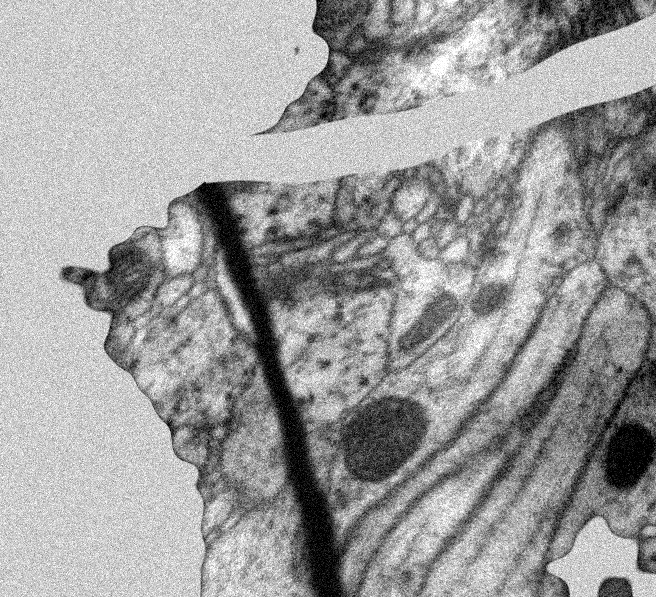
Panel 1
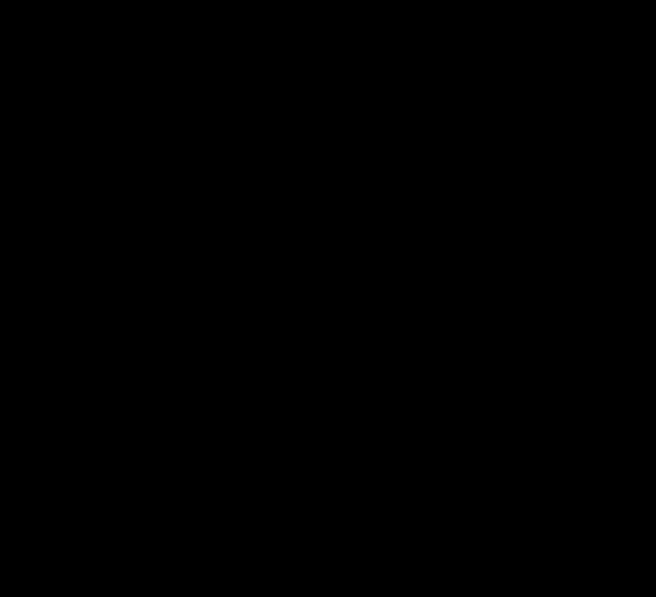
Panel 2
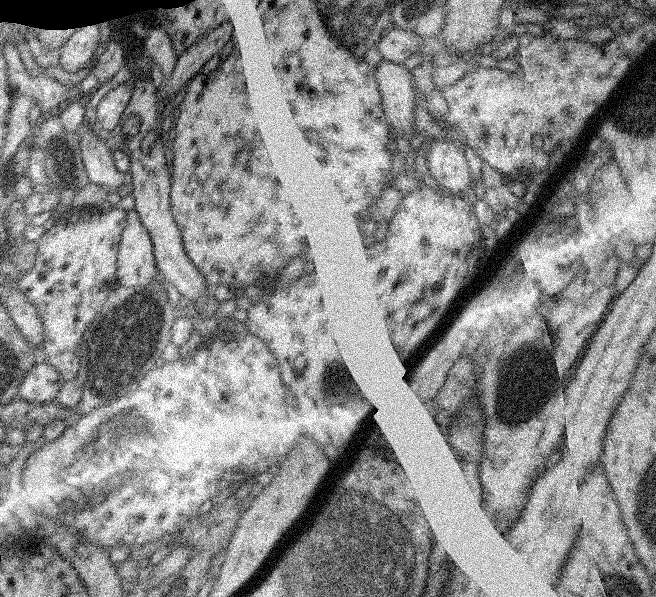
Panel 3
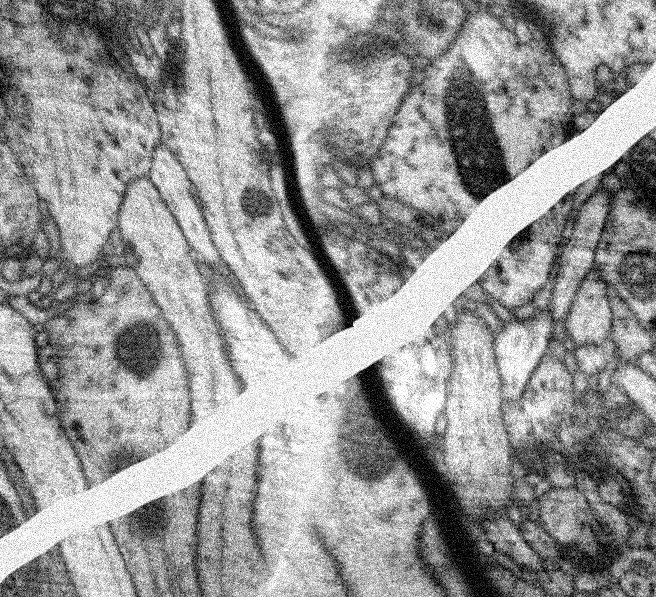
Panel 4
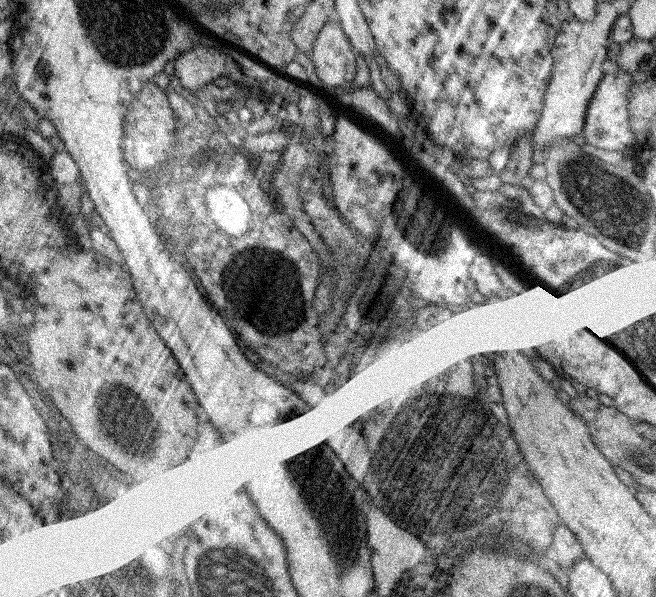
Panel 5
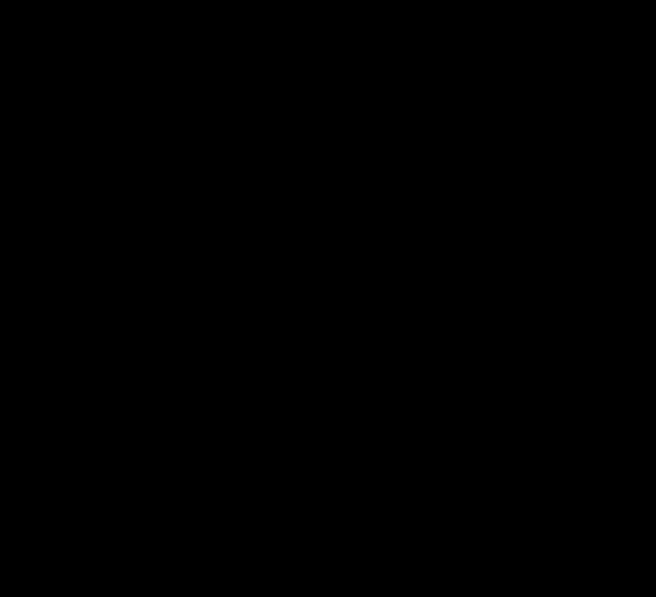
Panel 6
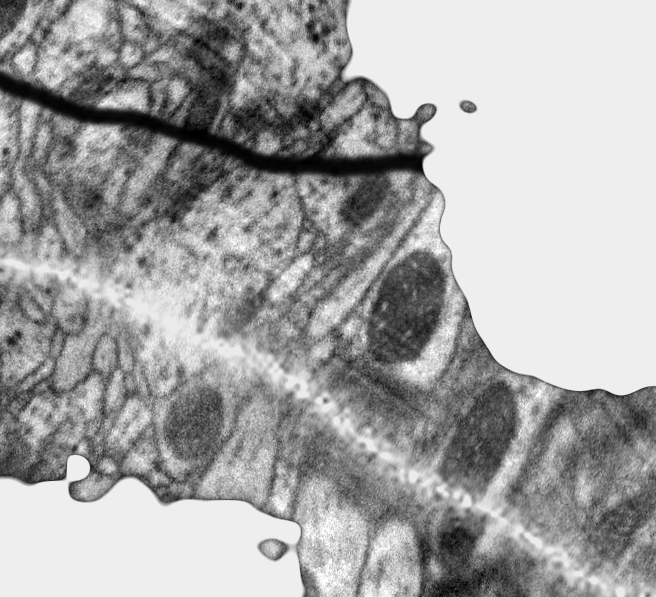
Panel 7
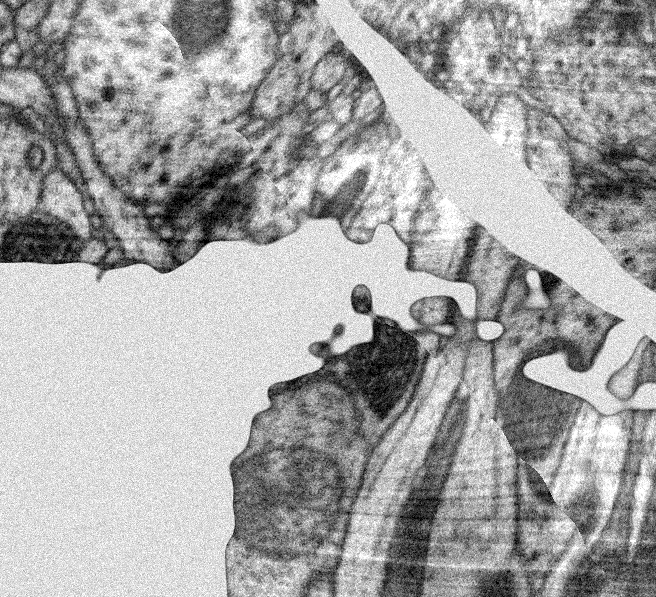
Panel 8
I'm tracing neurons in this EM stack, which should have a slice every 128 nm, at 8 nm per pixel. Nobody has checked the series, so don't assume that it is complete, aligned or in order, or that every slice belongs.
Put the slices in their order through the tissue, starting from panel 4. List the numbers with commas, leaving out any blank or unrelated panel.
4, 1, 8, 3, 5, 7

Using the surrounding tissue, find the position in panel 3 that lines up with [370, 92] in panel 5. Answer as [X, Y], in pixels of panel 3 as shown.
[411, 191]

